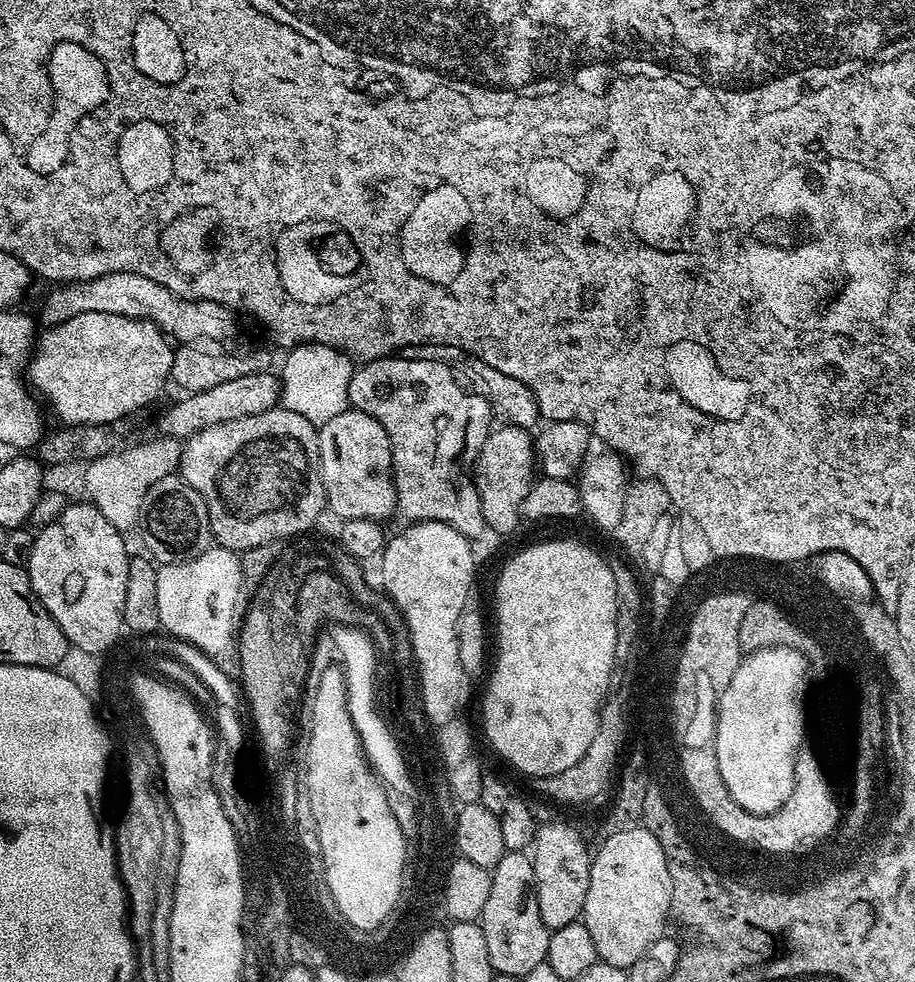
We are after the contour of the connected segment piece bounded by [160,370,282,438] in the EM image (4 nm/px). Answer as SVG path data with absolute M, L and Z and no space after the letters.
M275 371L242 374L231 382L222 382L219 386L210 386L210 390L185 395L184 400L172 404L160 416L160 428L165 437L187 438L198 430L215 424L234 422L234 418L254 418L254 414L266 414L266 410L277 407L282 400L282 380Z

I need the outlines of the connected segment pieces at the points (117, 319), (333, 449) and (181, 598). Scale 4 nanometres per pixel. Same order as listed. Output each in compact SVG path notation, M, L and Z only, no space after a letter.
M83 312L66 322L51 325L45 332L48 333L41 340L39 337L29 359L26 380L41 397L48 396L61 425L114 423L131 417L131 412L146 407L159 394L160 387L169 383L174 348L169 337L148 320Z
M349 410L342 414L338 414L338 418L330 418L330 422L319 425L316 449L320 455L320 480L324 483L324 499L330 512L333 512L336 516L340 516L339 519L341 521L375 520L377 522L384 522L384 519L386 519L391 512L395 513L397 511L396 483L392 481L392 447L390 446L390 438L386 434L386 430L382 430L380 423L378 423L374 418L370 418L370 414Z
M210 546L202 554L198 554L198 558L190 558L177 564L161 564L157 567L156 573L158 574L158 618L160 619L161 629L163 629L167 635L176 636L180 640L190 642L194 646L198 646L198 650L208 653L208 655L213 658L219 657L219 652L226 651L231 644L233 647L234 637L238 632L238 608L236 612L236 603L239 602L240 592L242 593L242 589L244 588L244 579L242 578L242 570L240 569L240 558L237 553L232 552L228 548Z

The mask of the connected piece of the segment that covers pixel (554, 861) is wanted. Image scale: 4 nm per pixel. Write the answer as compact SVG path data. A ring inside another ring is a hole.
M552 820L549 824L541 823L532 839L530 855L534 866L536 901L542 914L542 922L549 930L577 923L584 915L586 890L590 886L592 869L590 848L588 852L579 830L560 820Z

